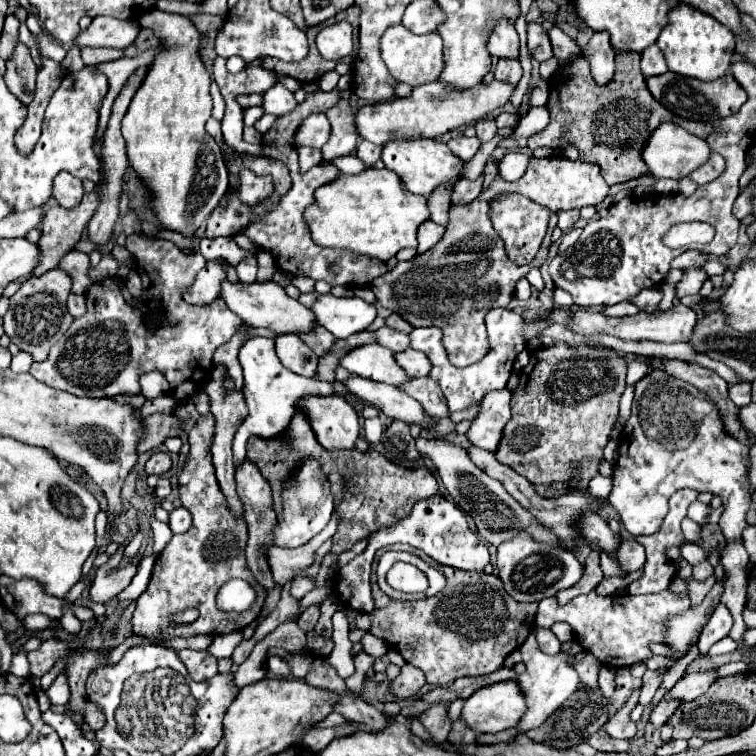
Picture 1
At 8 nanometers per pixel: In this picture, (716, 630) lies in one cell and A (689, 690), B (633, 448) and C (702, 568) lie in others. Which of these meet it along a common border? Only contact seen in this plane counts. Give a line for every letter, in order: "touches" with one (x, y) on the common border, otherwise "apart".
A: apart
B: touches (729, 614)
C: apart

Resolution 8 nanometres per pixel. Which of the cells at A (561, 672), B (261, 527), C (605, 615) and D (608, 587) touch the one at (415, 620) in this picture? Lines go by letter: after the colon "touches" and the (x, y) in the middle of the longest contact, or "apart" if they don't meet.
A: touches (527, 637)
B: apart
C: touches (535, 614)
D: apart

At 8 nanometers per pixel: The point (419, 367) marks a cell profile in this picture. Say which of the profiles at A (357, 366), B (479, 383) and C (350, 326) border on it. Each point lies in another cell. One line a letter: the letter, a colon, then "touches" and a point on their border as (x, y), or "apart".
A: touches (401, 367)
B: touches (427, 357)
C: apart

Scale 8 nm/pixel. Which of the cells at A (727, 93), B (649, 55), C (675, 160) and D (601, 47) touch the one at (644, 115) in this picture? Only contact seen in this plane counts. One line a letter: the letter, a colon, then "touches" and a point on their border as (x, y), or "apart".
A: touches (689, 119)
B: touches (640, 67)
C: touches (684, 128)
D: touches (591, 73)

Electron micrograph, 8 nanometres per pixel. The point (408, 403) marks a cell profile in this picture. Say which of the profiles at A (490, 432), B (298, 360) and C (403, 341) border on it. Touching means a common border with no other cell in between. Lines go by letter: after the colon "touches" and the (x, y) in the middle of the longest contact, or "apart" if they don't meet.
A: apart
B: apart
C: apart

